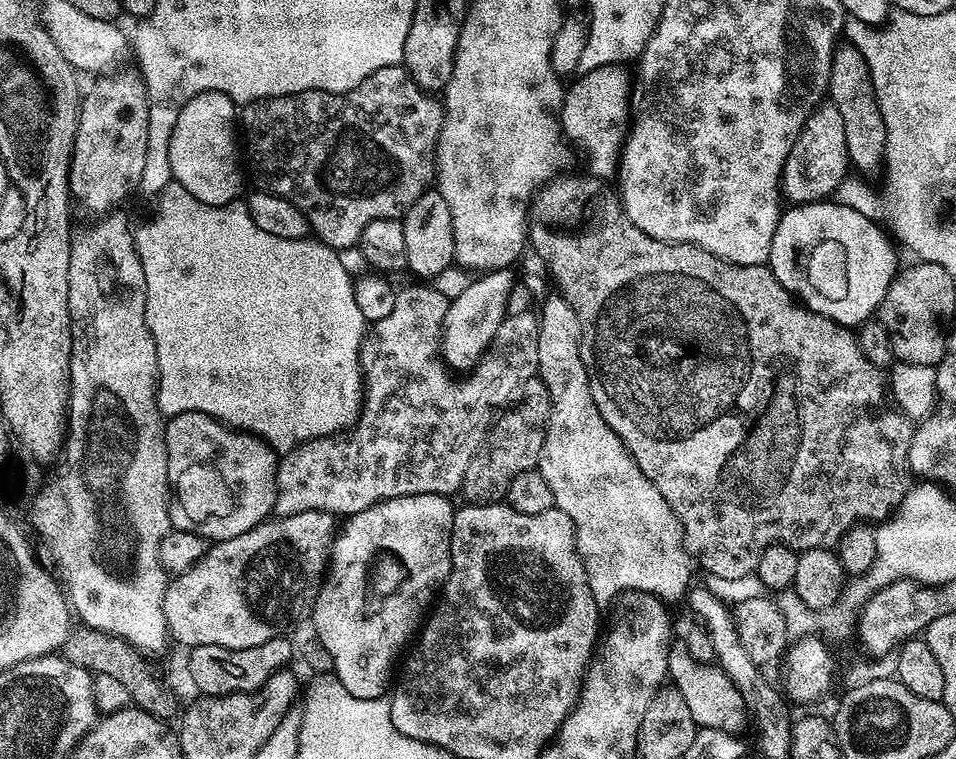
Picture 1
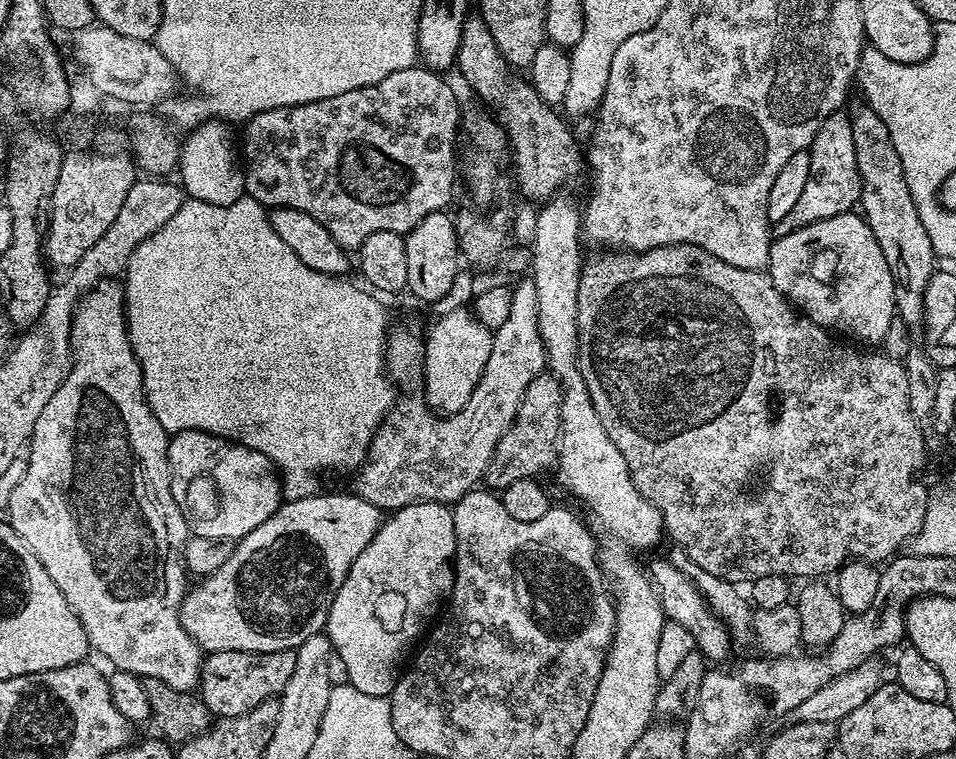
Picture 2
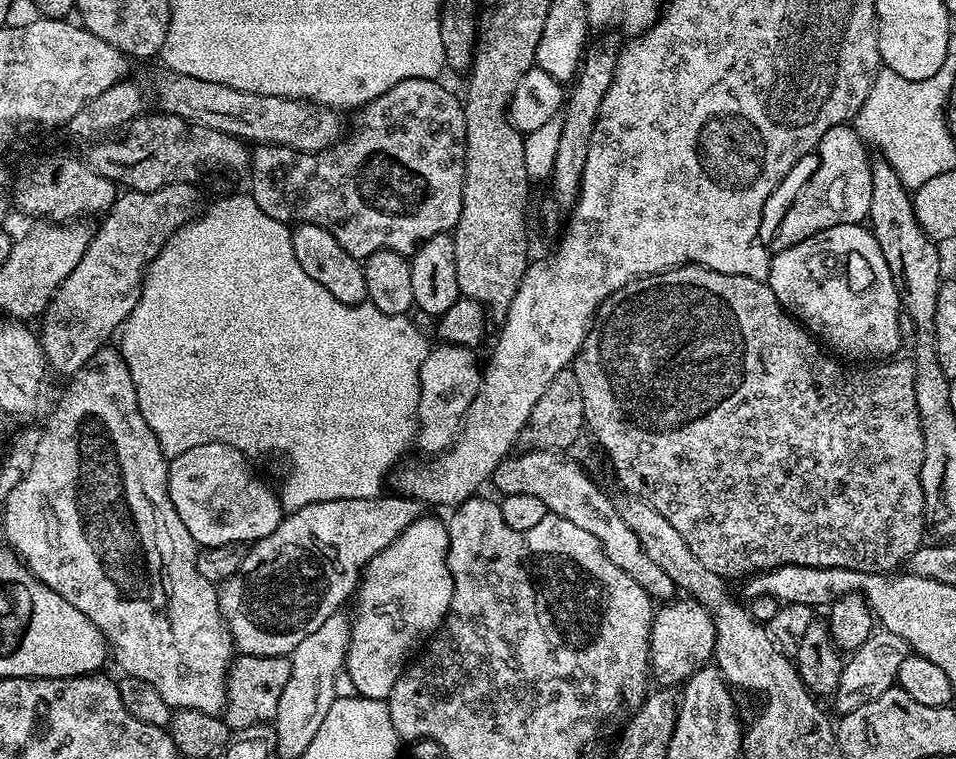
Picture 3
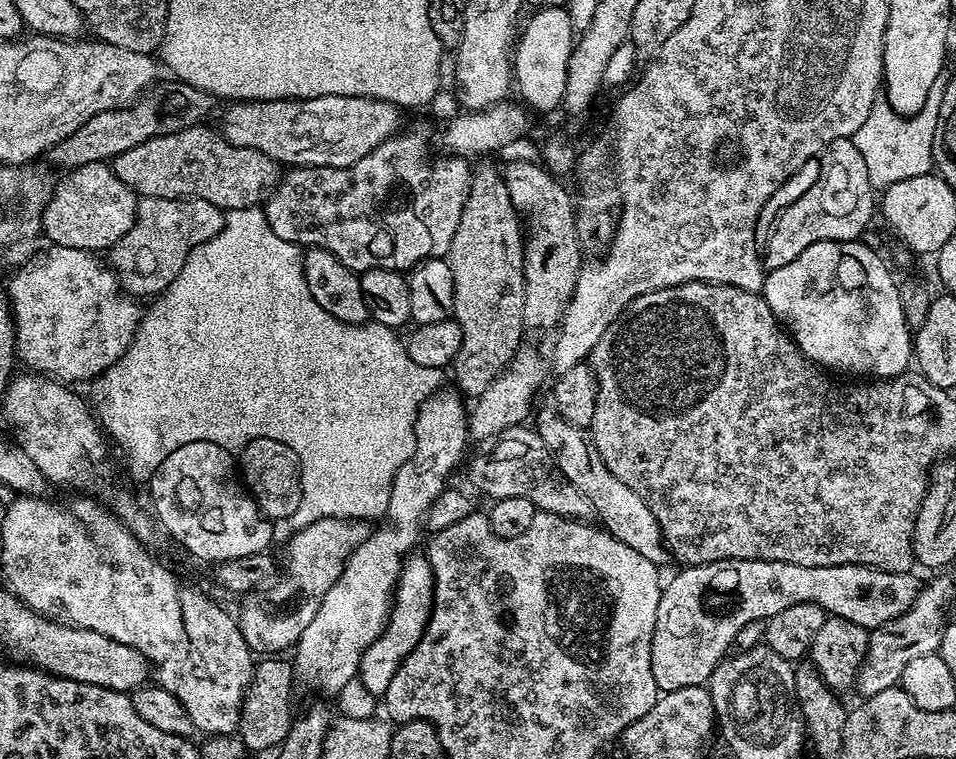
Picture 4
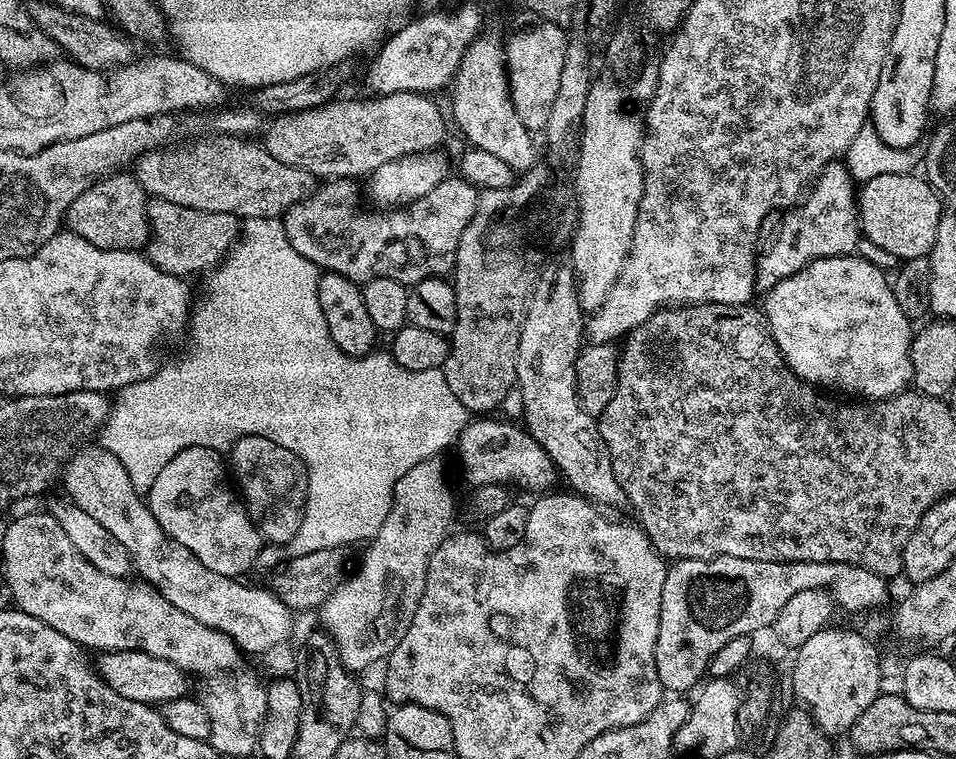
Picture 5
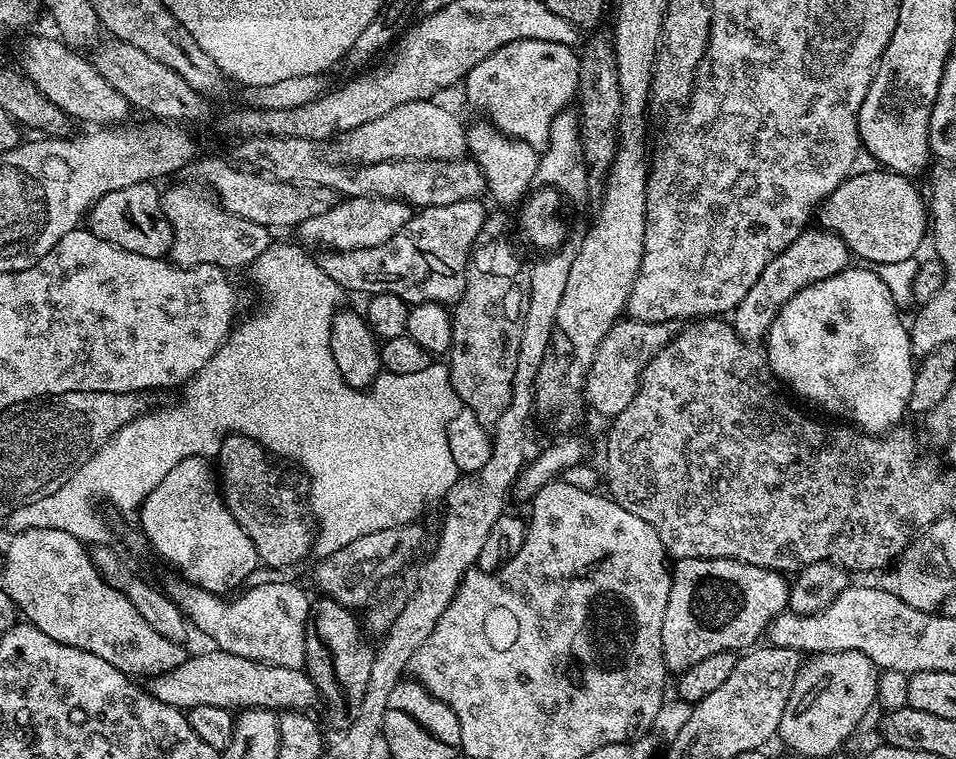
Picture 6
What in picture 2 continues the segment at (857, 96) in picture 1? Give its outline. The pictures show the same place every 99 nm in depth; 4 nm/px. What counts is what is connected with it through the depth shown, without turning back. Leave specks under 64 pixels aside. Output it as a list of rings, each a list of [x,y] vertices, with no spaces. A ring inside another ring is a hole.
[[[859,103],[850,108],[850,130],[854,130],[854,155],[858,158],[860,175],[859,207],[882,250],[884,266],[892,275],[897,317],[906,322],[909,332],[916,334],[924,328],[924,295],[933,272],[937,271],[938,257],[930,246],[930,238],[926,238],[922,218],[918,218],[918,206],[914,206],[910,186],[906,186],[902,158],[894,150],[886,122],[874,114],[868,103]]]

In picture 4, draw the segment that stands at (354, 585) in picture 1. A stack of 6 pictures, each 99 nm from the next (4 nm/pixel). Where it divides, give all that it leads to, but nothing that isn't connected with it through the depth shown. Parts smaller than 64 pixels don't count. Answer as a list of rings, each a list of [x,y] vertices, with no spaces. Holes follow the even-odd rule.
[[[412,554],[404,561],[400,572],[400,581],[396,583],[396,594],[392,598],[392,611],[388,614],[388,624],[382,634],[366,650],[360,663],[358,677],[362,685],[377,698],[383,697],[384,691],[390,686],[398,666],[418,646],[422,634],[432,617],[434,602],[434,574],[427,555]]]

